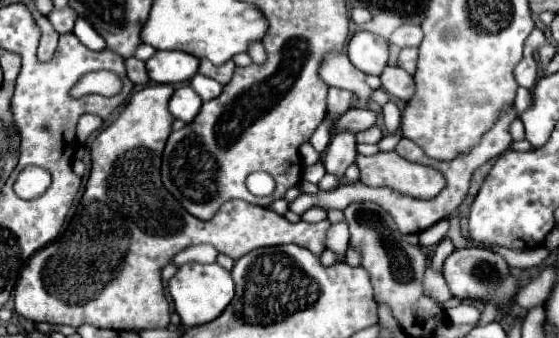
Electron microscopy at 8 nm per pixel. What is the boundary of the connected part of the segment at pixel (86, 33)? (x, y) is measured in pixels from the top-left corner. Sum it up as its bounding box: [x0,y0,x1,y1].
[74,17,106,51]

